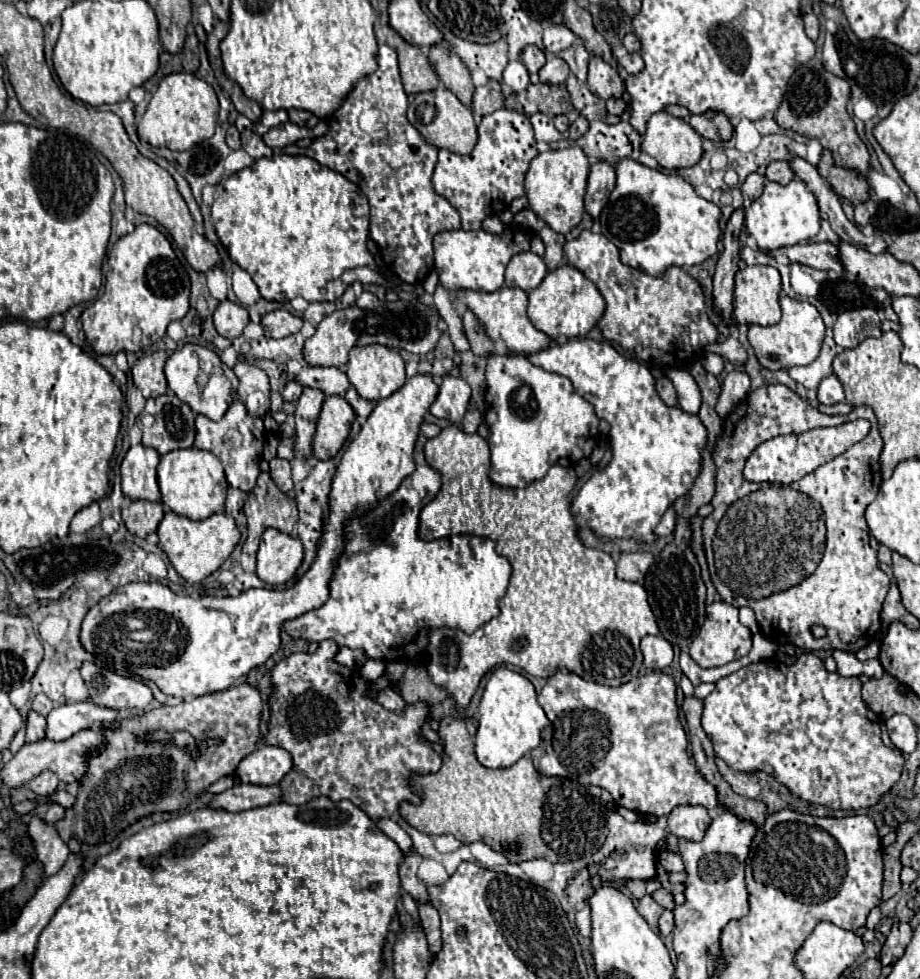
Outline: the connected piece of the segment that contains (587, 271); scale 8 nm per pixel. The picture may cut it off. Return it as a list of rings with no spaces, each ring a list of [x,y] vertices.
[[[583,230],[575,240],[567,242],[565,256],[567,256],[567,262],[575,266],[577,270],[581,270],[605,298],[605,304],[607,304],[605,314],[597,322],[603,338],[619,344],[623,350],[633,354],[637,360],[643,360],[645,364],[653,368],[671,370],[671,368],[681,366],[683,370],[687,370],[689,366],[693,366],[693,362],[697,362],[705,354],[705,346],[717,340],[719,332],[707,316],[703,288],[683,268],[677,268],[677,266],[669,268],[669,278],[667,274],[661,278],[653,278],[641,270],[633,270],[631,266],[621,264],[619,250],[617,246],[613,246],[613,242],[609,242],[603,234],[595,234],[591,230]]]

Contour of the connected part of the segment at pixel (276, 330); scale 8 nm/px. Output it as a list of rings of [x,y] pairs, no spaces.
[[[281,308],[281,310],[269,312],[267,316],[263,316],[261,326],[265,328],[265,336],[267,338],[285,338],[285,336],[297,334],[301,330],[303,318],[293,316],[291,312]]]

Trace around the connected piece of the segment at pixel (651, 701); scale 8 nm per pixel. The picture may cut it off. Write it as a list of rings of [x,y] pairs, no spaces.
[[[559,670],[551,676],[539,694],[539,704],[549,718],[549,726],[541,732],[541,744],[529,752],[533,766],[545,776],[563,776],[581,784],[607,788],[617,806],[667,816],[679,804],[701,804],[707,810],[719,808],[717,790],[701,778],[695,762],[687,754],[687,737],[677,716],[675,682],[661,672],[647,672],[617,688],[587,682],[581,676]]]

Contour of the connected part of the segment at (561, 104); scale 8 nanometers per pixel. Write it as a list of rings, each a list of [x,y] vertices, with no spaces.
[[[529,84],[523,92],[519,94],[511,94],[505,100],[505,108],[509,110],[517,110],[519,114],[535,114],[535,112],[543,112],[551,118],[555,118],[557,114],[569,114],[573,112],[573,104],[571,104],[571,96],[569,92],[565,92],[563,88],[555,88],[549,84]]]

